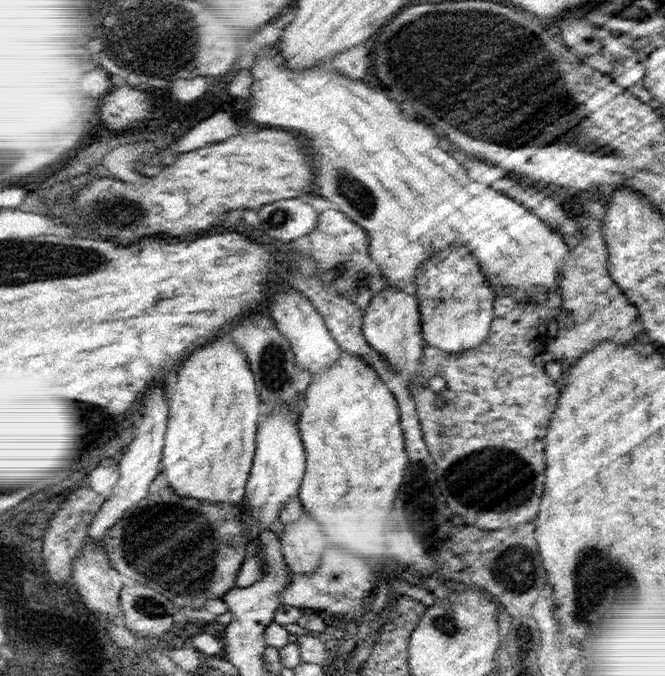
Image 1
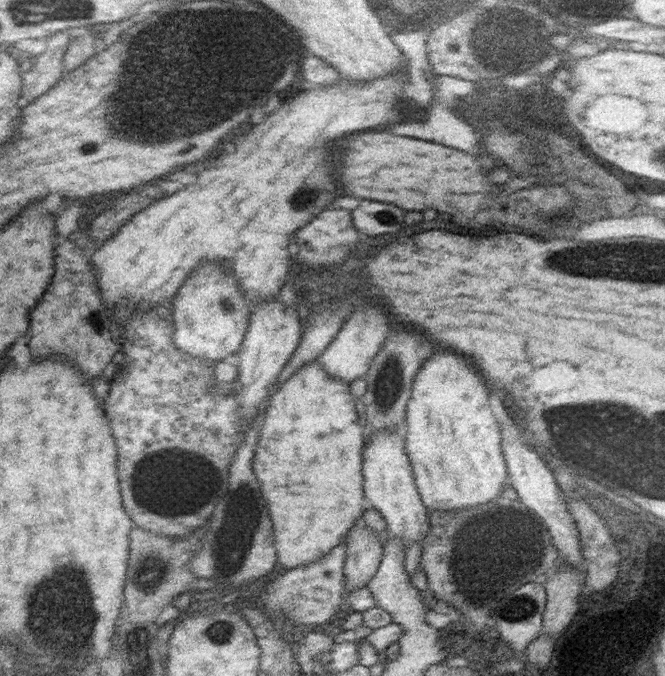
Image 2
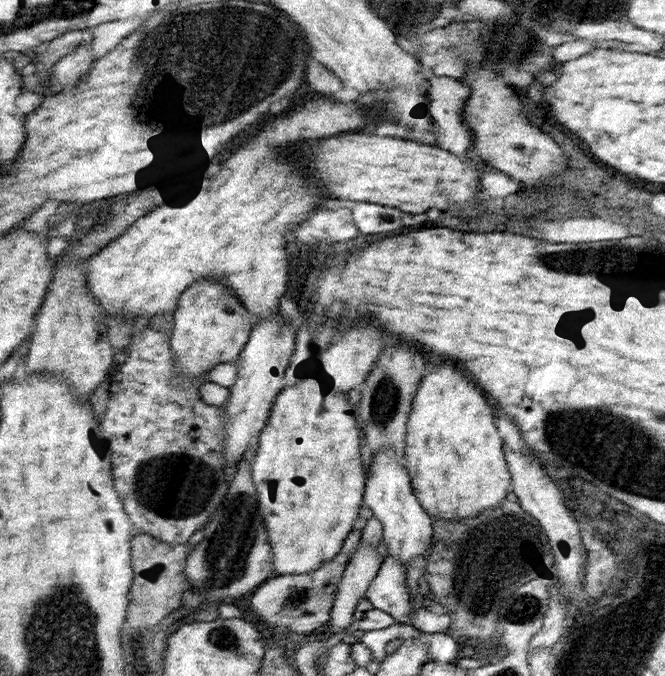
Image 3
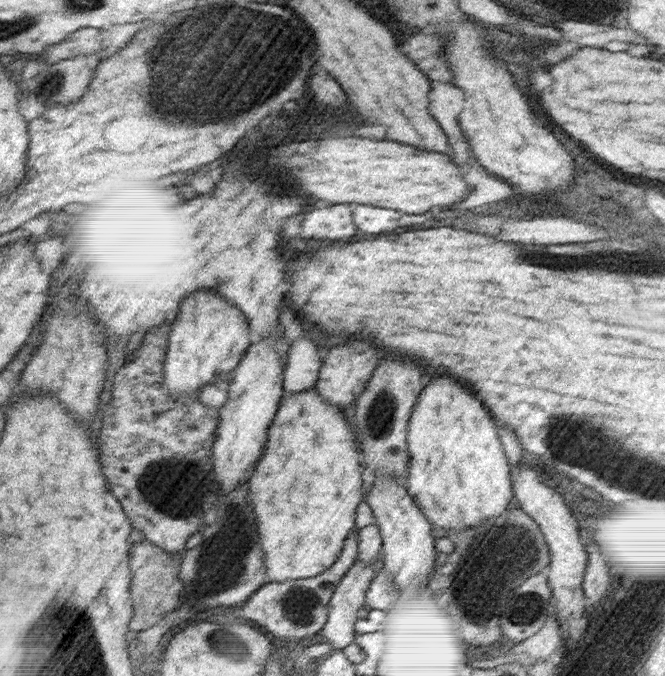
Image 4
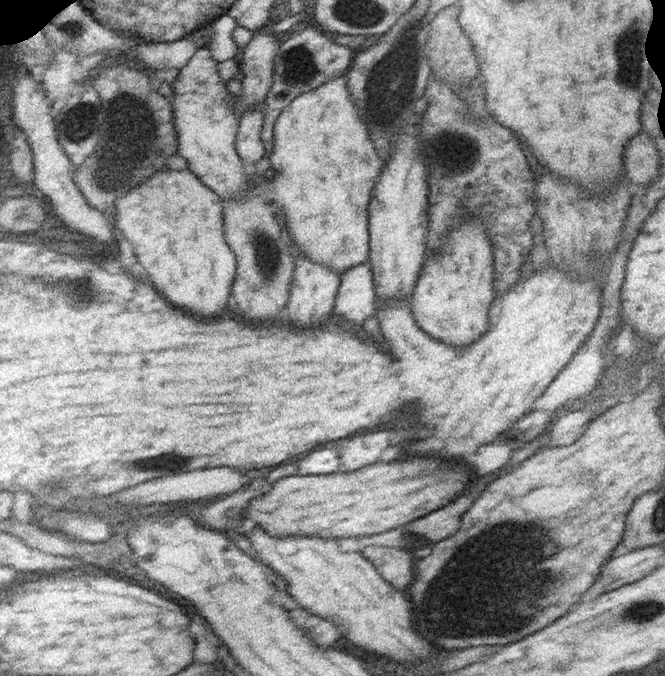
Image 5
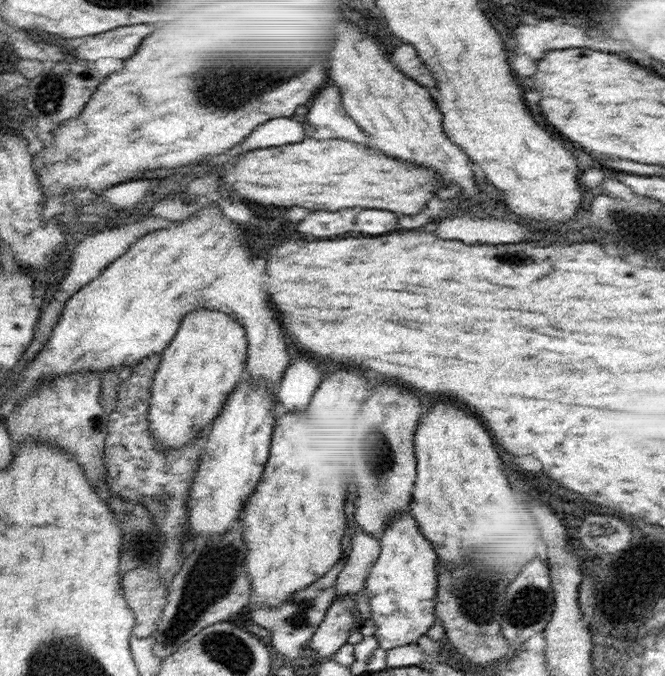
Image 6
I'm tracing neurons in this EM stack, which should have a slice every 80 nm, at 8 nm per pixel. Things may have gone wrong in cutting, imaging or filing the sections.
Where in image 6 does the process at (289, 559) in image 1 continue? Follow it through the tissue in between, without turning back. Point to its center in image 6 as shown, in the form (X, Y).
(333, 634)

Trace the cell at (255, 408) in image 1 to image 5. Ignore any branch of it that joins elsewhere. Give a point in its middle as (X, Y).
(173, 222)

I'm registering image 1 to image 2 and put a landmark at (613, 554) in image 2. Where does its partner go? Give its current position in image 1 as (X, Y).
(51, 554)

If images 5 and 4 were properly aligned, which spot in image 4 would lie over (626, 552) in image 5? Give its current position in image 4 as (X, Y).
(99, 60)

